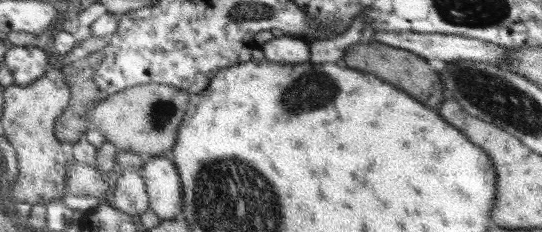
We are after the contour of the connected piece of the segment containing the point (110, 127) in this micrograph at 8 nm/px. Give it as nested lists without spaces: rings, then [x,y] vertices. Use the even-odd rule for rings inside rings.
[[[167,84],[136,85],[103,97],[85,114],[94,122],[90,128],[98,129],[106,137],[106,142],[116,145],[120,152],[132,150],[147,158],[166,157],[176,144],[178,128],[192,96],[192,93]]]

